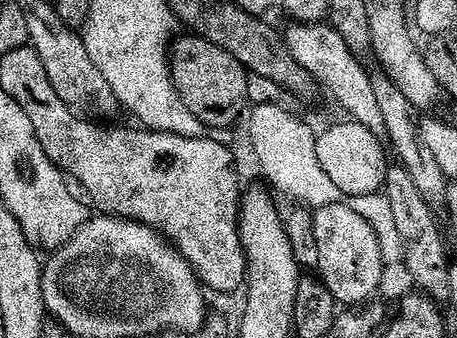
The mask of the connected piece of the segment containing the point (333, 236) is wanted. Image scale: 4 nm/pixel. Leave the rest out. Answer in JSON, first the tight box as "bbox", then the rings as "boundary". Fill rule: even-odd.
{"bbox":[313,201,384,304],"boundary":[[[345,201],[324,204],[313,211],[316,232],[316,267],[320,279],[338,304],[362,304],[378,294],[384,261],[372,224]]]}

